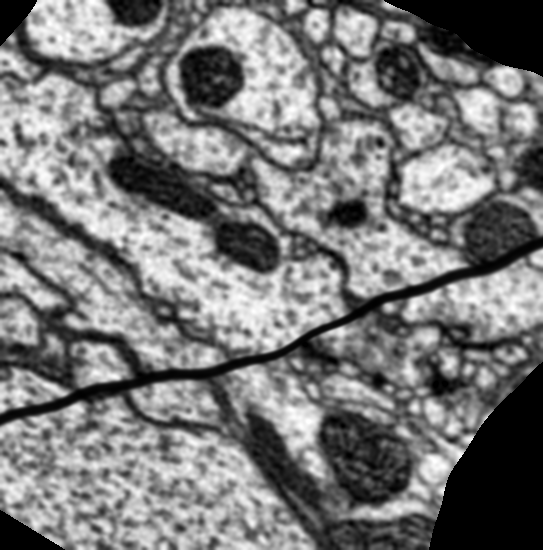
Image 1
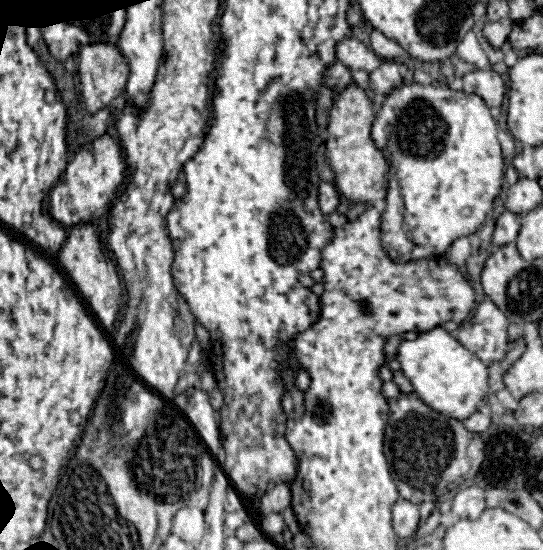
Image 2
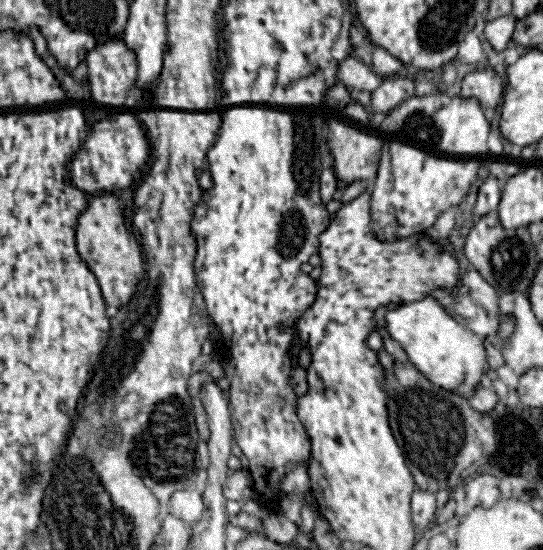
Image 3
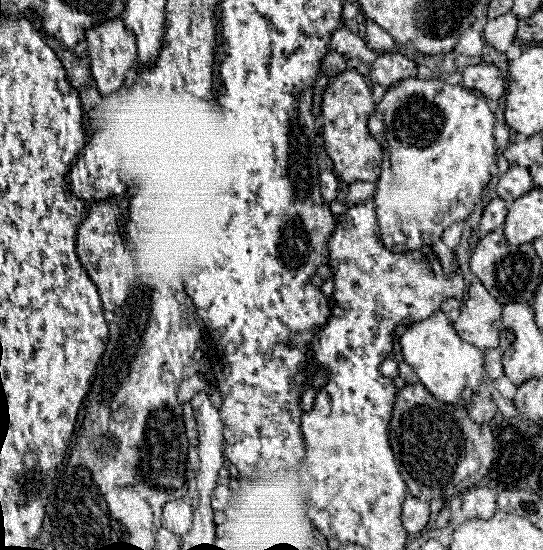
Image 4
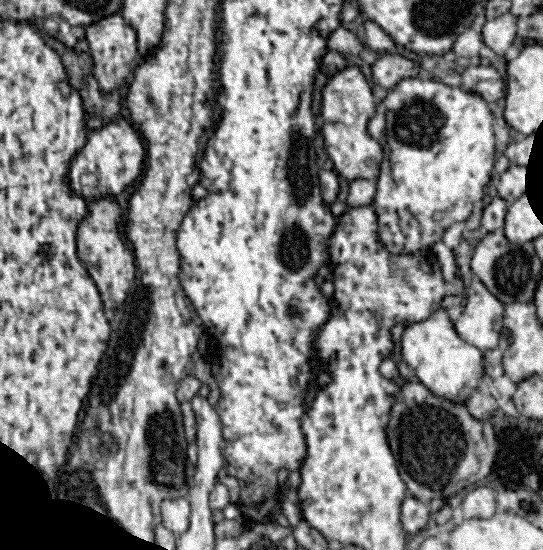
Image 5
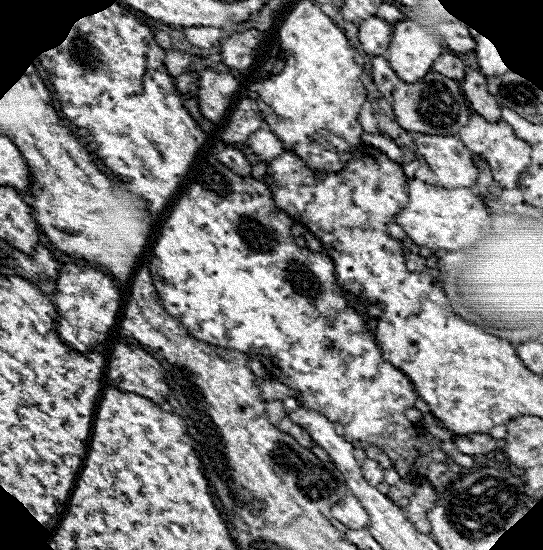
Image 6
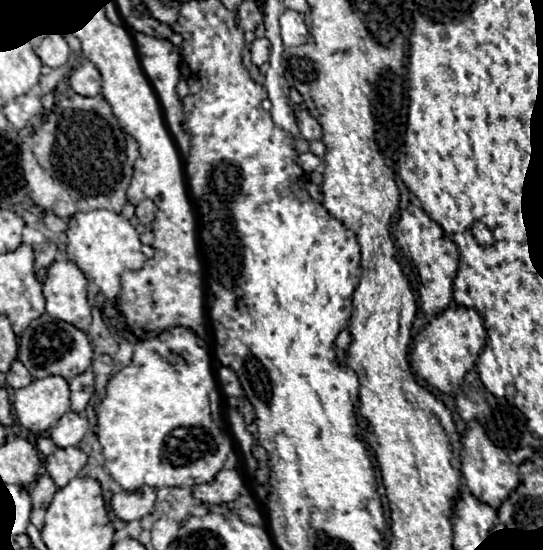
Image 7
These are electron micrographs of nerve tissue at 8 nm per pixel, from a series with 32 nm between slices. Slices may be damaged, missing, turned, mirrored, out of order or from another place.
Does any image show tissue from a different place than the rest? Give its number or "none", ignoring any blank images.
none

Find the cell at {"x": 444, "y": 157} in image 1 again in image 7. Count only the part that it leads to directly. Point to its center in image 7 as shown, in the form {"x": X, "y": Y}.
{"x": 105, "y": 245}

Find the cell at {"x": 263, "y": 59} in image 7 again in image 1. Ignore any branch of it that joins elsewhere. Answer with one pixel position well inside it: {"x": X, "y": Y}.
{"x": 435, "y": 410}

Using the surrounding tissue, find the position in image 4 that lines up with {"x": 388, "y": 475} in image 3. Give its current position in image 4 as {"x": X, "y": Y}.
{"x": 380, "y": 479}

